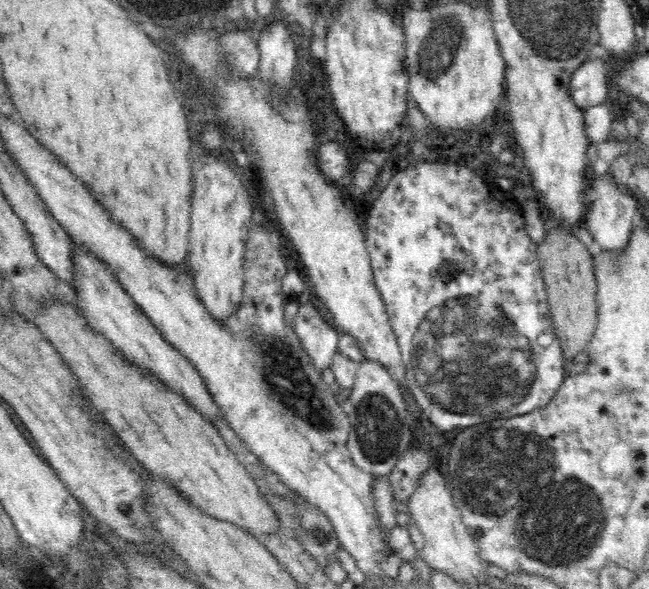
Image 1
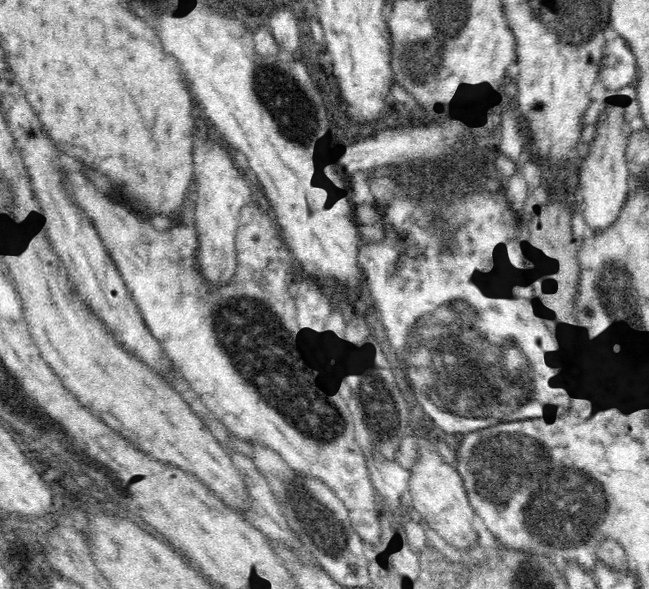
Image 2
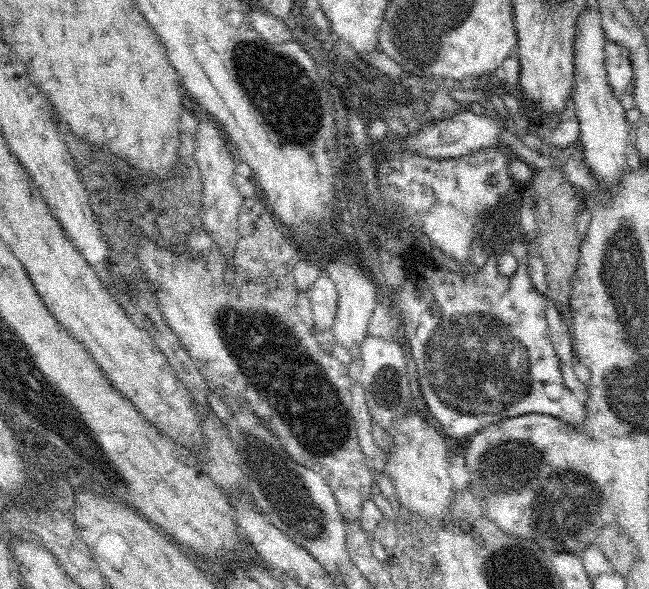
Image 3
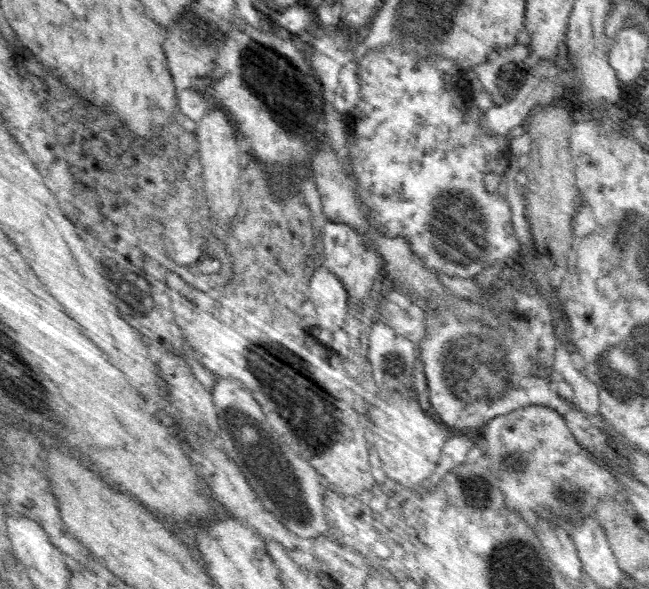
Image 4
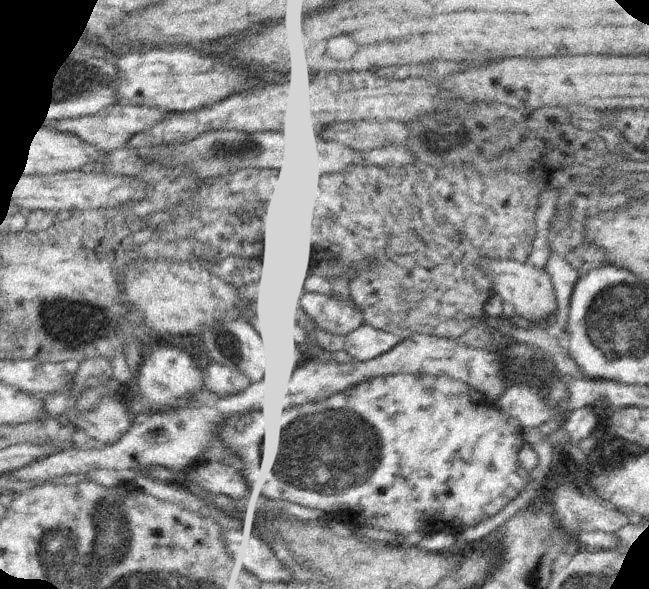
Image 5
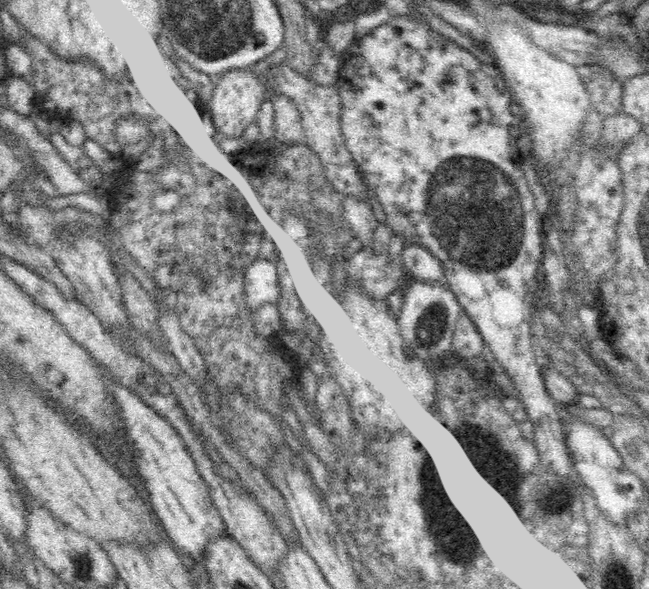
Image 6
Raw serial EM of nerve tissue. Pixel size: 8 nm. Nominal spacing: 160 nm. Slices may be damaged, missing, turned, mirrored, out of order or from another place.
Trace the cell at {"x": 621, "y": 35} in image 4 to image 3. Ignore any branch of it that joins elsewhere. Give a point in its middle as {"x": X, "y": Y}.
{"x": 620, "y": 60}

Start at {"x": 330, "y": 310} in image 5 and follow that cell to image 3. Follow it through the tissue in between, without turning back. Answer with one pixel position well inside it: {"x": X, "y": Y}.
{"x": 323, "y": 296}

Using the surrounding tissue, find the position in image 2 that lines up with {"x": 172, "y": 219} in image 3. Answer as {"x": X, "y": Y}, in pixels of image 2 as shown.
{"x": 171, "y": 212}

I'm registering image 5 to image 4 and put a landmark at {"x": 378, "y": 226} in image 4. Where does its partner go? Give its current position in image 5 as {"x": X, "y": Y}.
{"x": 372, "y": 377}

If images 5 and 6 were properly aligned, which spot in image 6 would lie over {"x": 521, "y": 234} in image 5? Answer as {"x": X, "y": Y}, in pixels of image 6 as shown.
{"x": 170, "y": 158}

